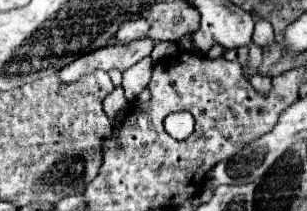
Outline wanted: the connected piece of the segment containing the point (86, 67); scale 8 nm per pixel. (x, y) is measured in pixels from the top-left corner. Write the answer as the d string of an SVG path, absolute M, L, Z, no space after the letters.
M144 37L140 41L132 41L130 45L108 45L108 47L92 51L90 55L84 55L82 59L76 59L74 63L66 65L58 73L58 77L64 83L72 83L74 79L88 75L94 69L110 71L116 67L120 71L126 71L128 67L136 65L140 59L148 57L152 53L152 49L154 49L154 41L150 37Z

